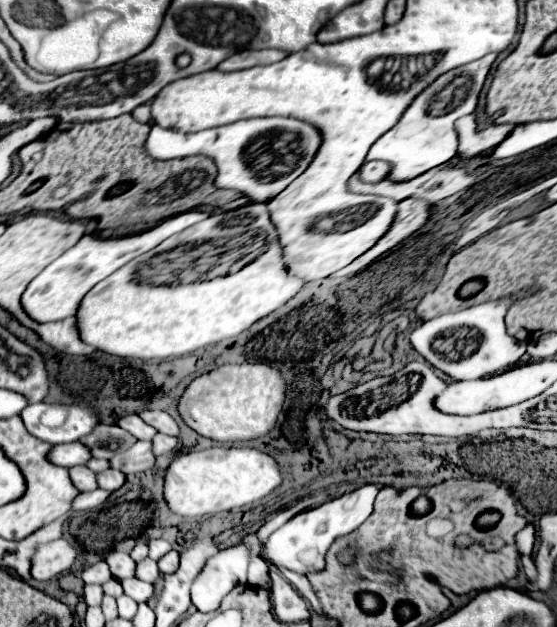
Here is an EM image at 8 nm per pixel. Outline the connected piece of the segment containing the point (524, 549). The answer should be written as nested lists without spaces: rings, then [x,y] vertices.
[[[528,523],[528,525],[516,535],[516,541],[514,541],[514,545],[518,545],[516,549],[518,549],[520,557],[532,553],[534,541],[536,541],[536,527],[534,527],[534,523]]]

